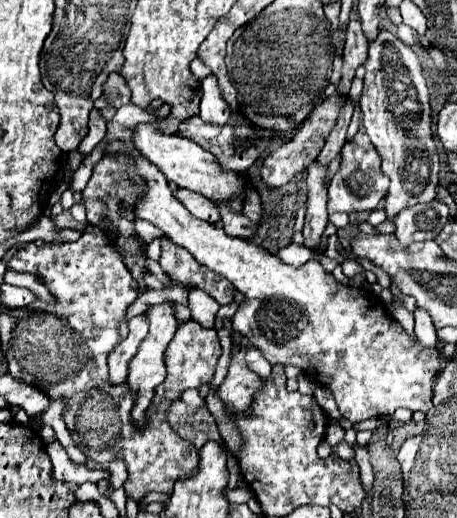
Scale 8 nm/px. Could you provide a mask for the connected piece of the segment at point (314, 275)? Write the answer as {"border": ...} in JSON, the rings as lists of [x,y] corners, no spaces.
{"border":[[[113,140],[103,148],[103,156],[115,156],[117,152],[123,152],[133,158],[135,174],[145,184],[143,198],[139,198],[135,202],[135,216],[155,224],[175,244],[189,250],[199,264],[221,274],[223,278],[233,282],[233,286],[241,294],[245,294],[245,304],[239,306],[237,314],[231,320],[233,330],[243,334],[263,354],[263,358],[269,360],[271,366],[277,366],[277,364],[297,366],[313,382],[327,386],[337,400],[341,416],[351,420],[353,424],[363,422],[367,418],[393,414],[397,408],[409,408],[413,412],[415,410],[427,412],[433,406],[431,404],[433,380],[441,368],[439,352],[423,348],[423,346],[419,346],[419,342],[413,342],[399,324],[389,320],[385,308],[373,294],[369,294],[363,288],[351,288],[351,286],[339,284],[333,278],[333,274],[325,272],[323,266],[319,264],[319,260],[315,260],[315,258],[299,268],[293,268],[289,264],[283,264],[277,256],[265,252],[263,248],[259,248],[243,238],[227,236],[221,228],[215,228],[209,222],[197,220],[173,196],[163,174],[157,170],[157,166],[153,166],[147,158],[143,158],[143,154],[135,152],[123,140]]]}

